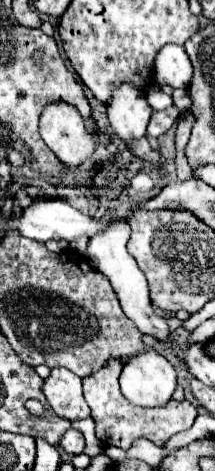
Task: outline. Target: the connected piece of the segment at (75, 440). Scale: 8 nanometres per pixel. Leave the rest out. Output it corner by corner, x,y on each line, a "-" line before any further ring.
70,428
70,430
64,434
64,438
62,438
60,446
62,446
68,454
82,454
82,452
84,452
86,442
84,442
82,432
78,432
78,430

